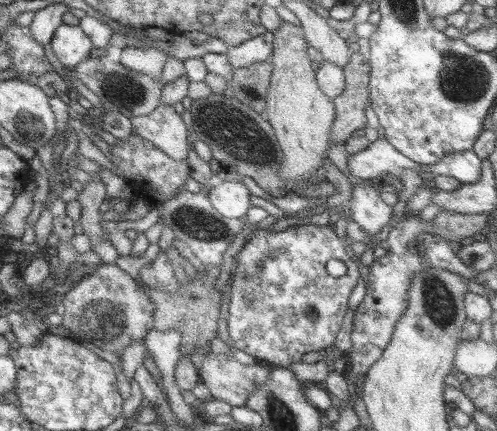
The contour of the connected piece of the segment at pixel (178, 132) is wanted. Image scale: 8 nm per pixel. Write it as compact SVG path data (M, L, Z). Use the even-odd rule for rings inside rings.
M159 104L149 115L130 117L132 130L176 161L187 161L187 128L174 108Z

